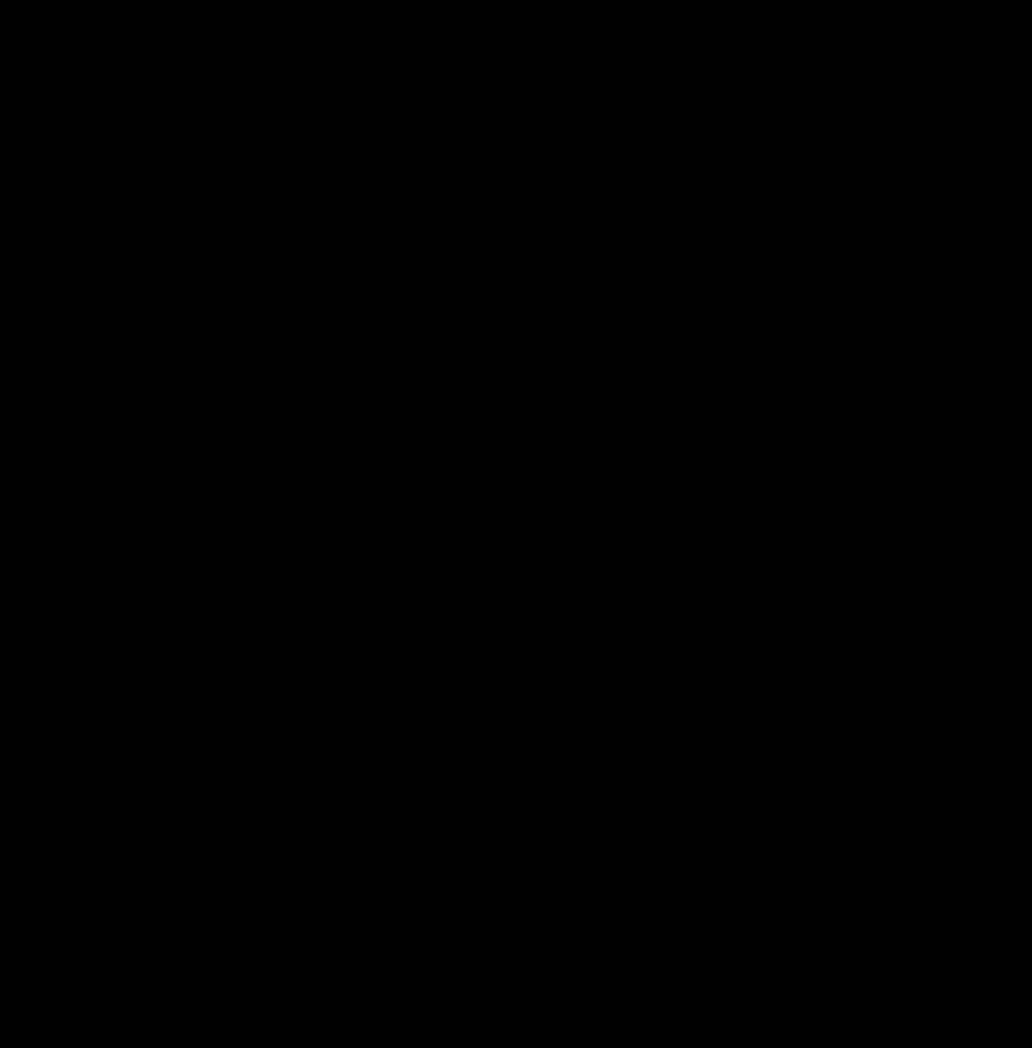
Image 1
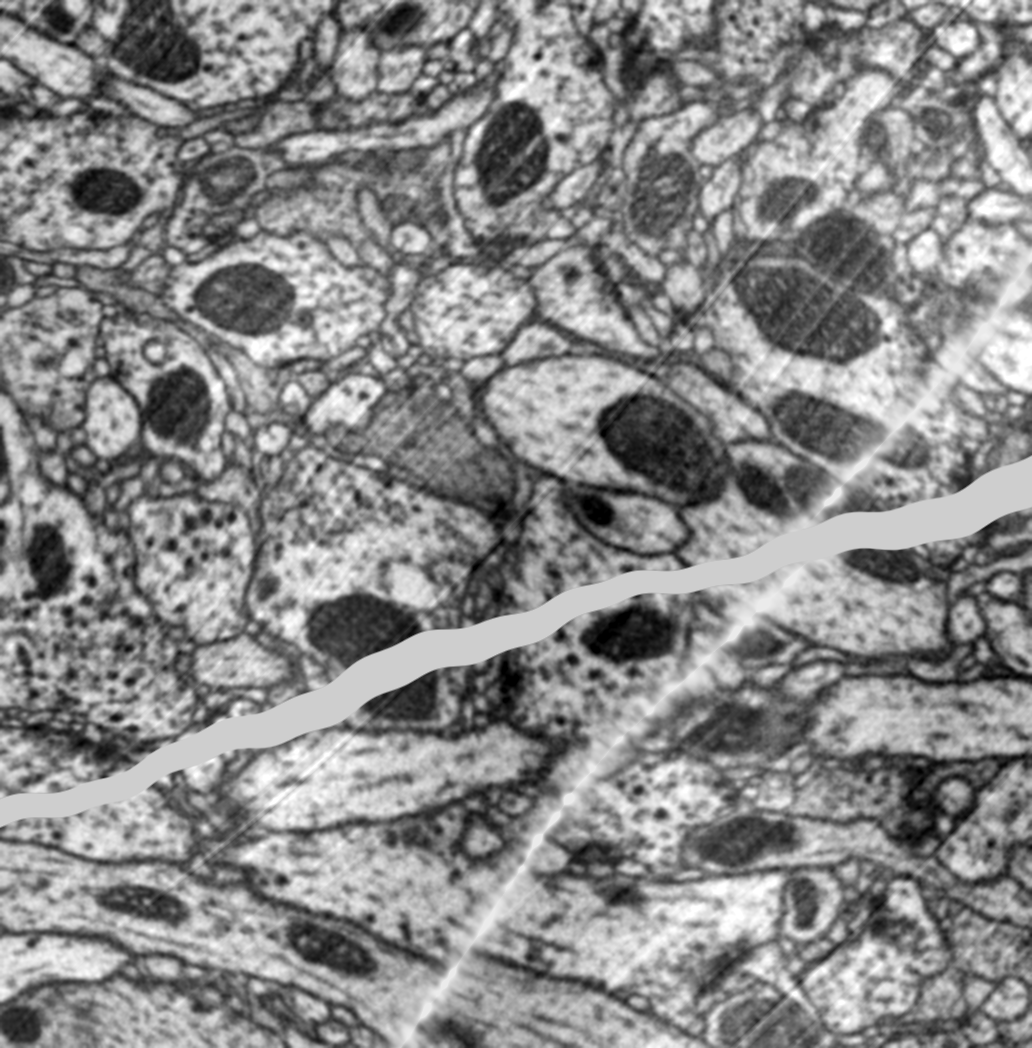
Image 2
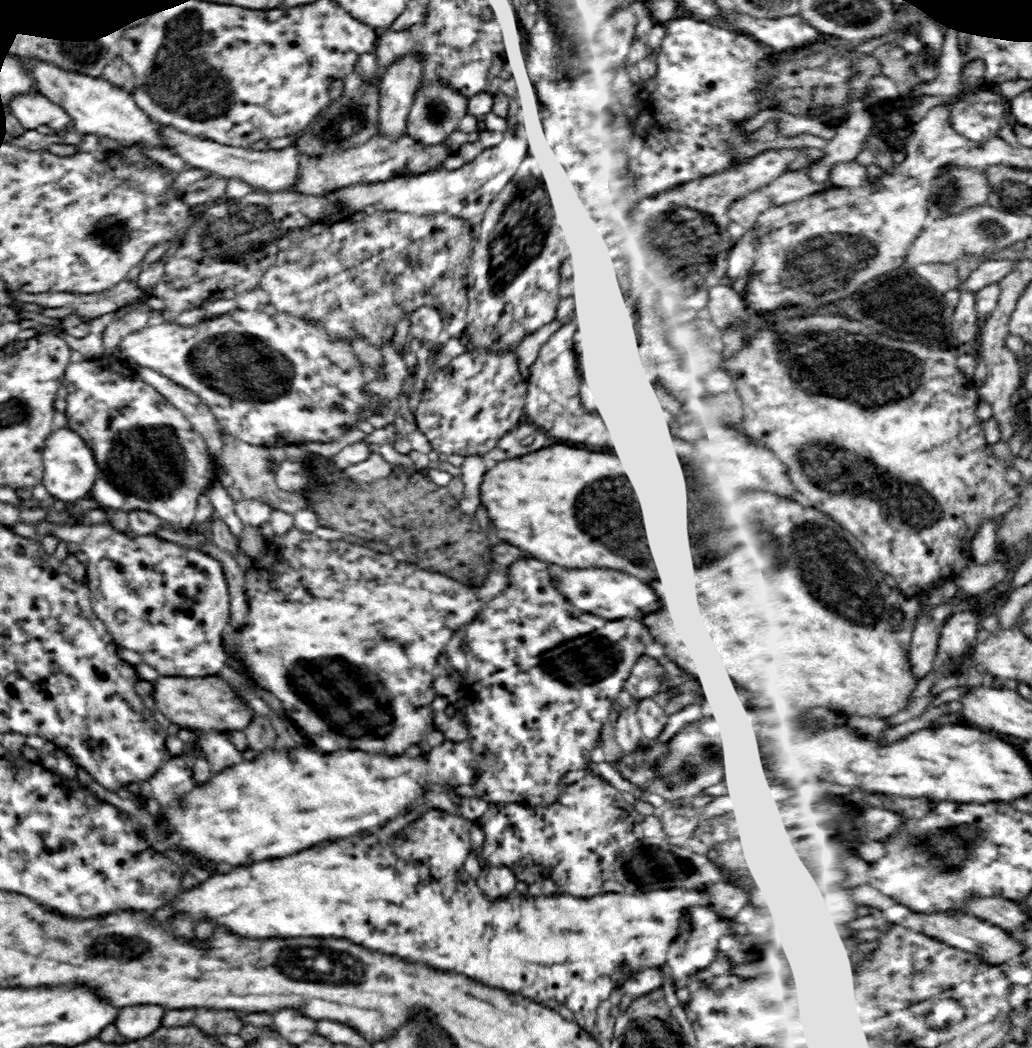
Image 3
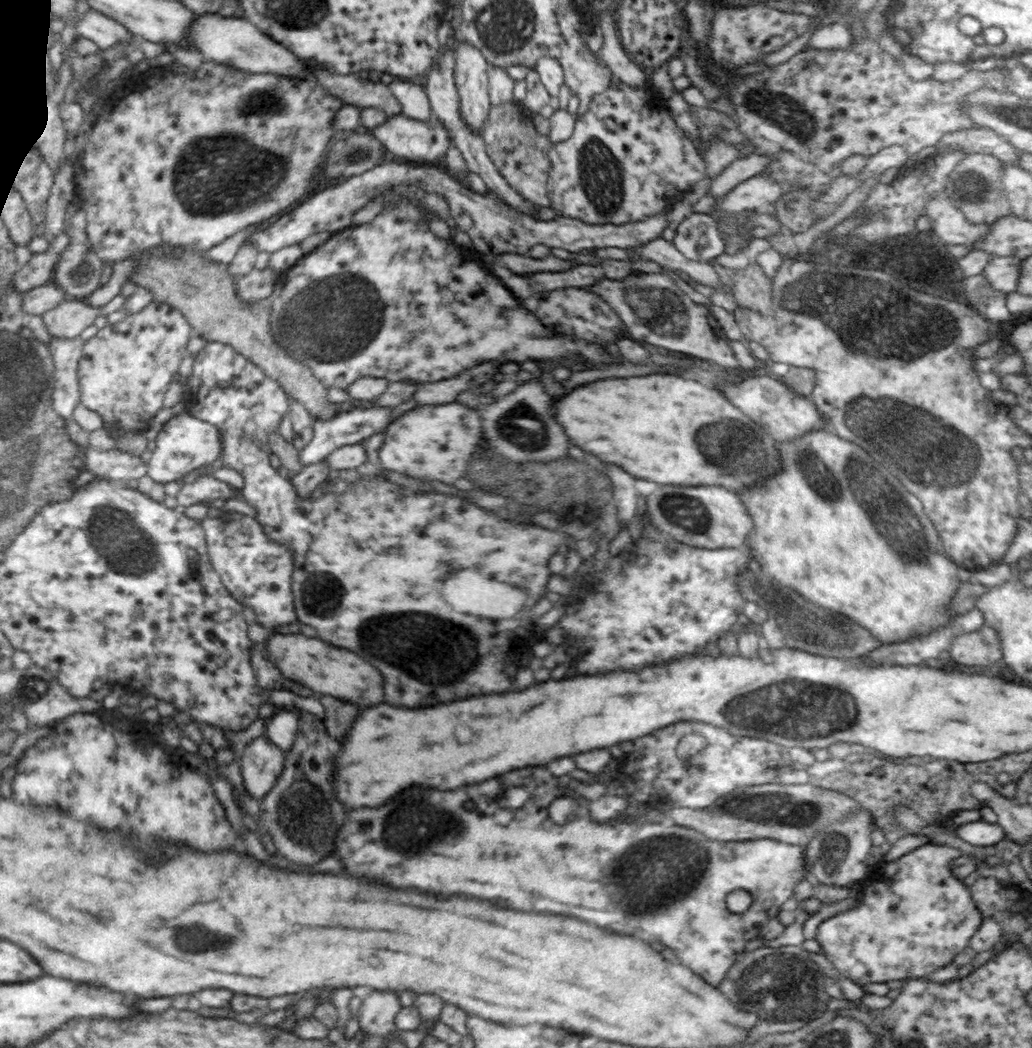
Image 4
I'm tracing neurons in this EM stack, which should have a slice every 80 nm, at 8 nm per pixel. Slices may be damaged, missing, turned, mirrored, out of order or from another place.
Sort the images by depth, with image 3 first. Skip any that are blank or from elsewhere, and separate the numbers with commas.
3, 2, 4

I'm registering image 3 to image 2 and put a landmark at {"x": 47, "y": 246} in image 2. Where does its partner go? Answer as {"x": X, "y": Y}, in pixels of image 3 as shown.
{"x": 33, "y": 284}

